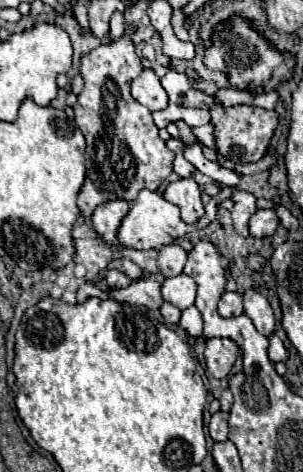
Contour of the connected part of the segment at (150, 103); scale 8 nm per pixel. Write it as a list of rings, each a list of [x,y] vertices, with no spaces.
[[[142,70],[140,76],[132,80],[132,96],[150,112],[168,106],[168,94],[160,84],[160,78],[152,70]]]

